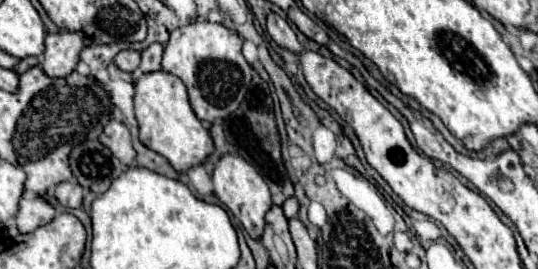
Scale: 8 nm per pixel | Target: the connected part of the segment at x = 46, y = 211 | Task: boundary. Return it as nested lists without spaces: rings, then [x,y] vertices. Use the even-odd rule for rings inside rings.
[[[28,195],[20,201],[20,211],[16,215],[16,225],[20,233],[30,233],[40,225],[46,225],[56,215],[56,209],[50,201],[40,195]]]

